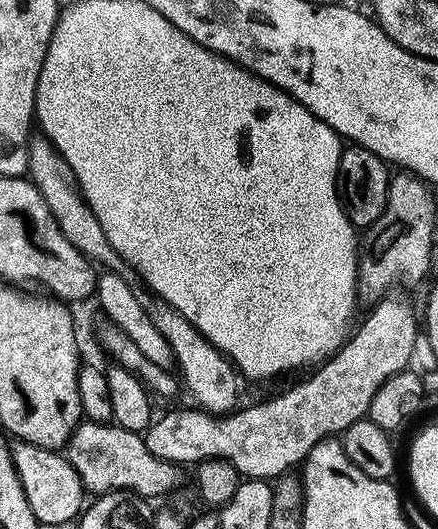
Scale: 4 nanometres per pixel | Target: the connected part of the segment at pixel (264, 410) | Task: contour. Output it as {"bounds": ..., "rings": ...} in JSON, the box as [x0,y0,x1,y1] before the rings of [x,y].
{"bounds":[144,294,420,481],"rings":[[[387,294],[383,296],[377,304],[373,305],[373,307],[369,309],[370,317],[368,317],[358,329],[355,327],[353,331],[349,333],[348,339],[343,343],[342,347],[325,362],[319,363],[317,367],[311,371],[315,372],[312,373],[307,380],[302,380],[299,384],[294,384],[291,388],[286,388],[283,392],[278,392],[275,396],[270,396],[267,400],[260,401],[259,404],[250,404],[247,408],[242,406],[229,414],[211,414],[209,412],[203,412],[202,409],[197,406],[178,408],[175,412],[166,412],[159,420],[157,417],[144,433],[144,439],[148,446],[148,450],[156,458],[167,460],[168,462],[172,462],[179,466],[187,466],[186,464],[190,464],[189,466],[196,466],[201,460],[229,460],[230,465],[237,470],[239,477],[252,480],[269,481],[271,478],[277,478],[283,474],[289,473],[291,470],[297,469],[302,461],[306,459],[307,454],[312,450],[312,446],[316,446],[321,440],[337,437],[339,434],[345,432],[348,426],[352,426],[352,422],[363,419],[363,417],[369,413],[370,403],[376,394],[376,390],[380,390],[380,386],[384,386],[384,382],[388,382],[388,378],[392,378],[398,372],[407,371],[409,364],[406,363],[414,356],[414,347],[418,344],[418,336],[420,340],[420,320],[419,317],[418,320],[414,317],[414,308],[404,297],[394,295],[395,294]]]}

